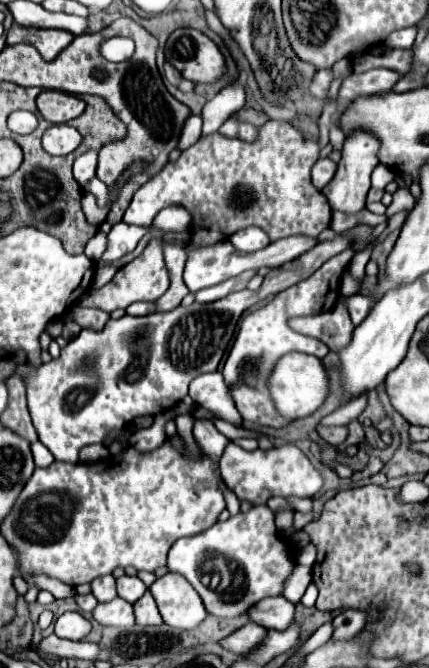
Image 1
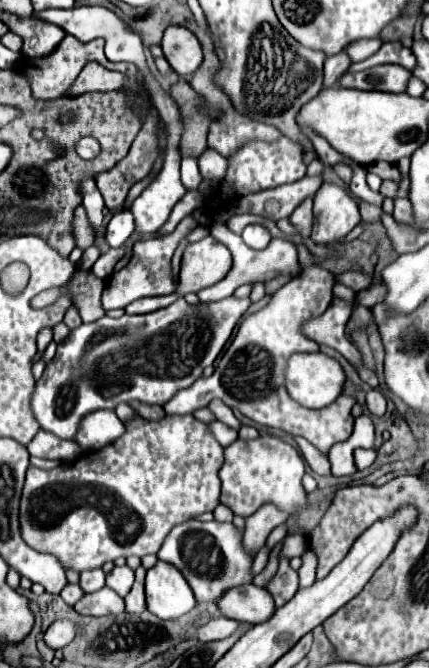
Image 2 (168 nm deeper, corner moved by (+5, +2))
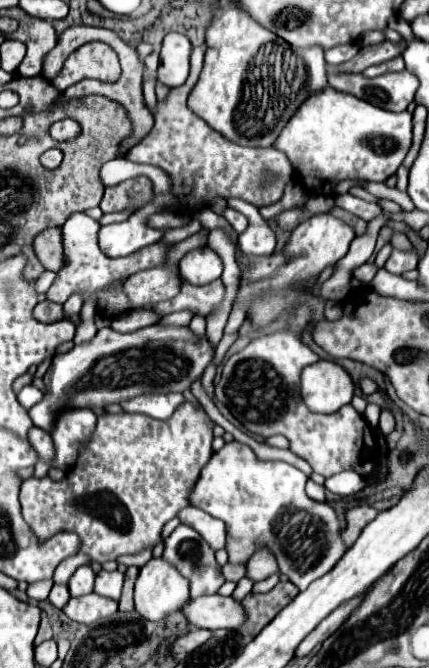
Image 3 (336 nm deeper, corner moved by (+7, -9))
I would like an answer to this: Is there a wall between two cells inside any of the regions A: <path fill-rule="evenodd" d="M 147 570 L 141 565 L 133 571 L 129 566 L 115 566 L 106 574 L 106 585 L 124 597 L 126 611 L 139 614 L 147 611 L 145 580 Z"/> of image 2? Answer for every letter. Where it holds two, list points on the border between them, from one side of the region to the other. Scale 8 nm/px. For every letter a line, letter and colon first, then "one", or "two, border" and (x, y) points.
A: two, border (134, 571), (134, 582), (130, 590), (123, 596)

